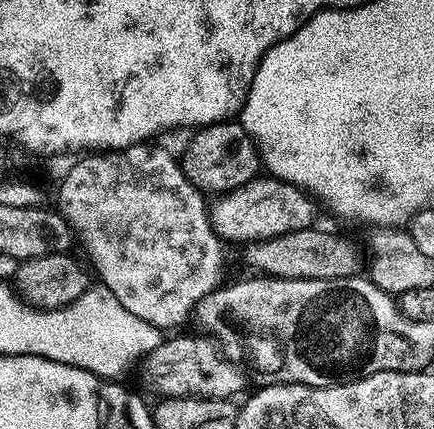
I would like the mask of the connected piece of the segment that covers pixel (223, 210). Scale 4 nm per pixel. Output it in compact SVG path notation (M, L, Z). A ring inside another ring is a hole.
M259 177L236 189L219 194L209 208L210 224L218 238L229 243L245 245L260 239L280 237L284 233L296 233L314 227L315 200L296 185L283 179Z

